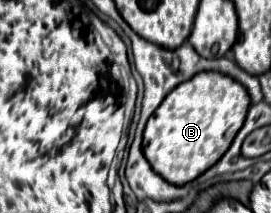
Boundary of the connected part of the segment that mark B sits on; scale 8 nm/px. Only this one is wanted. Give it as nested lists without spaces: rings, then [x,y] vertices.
[[[198,73],[198,77],[192,77],[190,81],[184,81],[174,91],[170,91],[164,103],[148,119],[142,135],[144,157],[150,161],[152,169],[168,183],[178,187],[190,183],[206,169],[210,169],[228,151],[232,139],[244,125],[248,107],[250,107],[250,97],[246,97],[246,89],[242,89],[238,81],[230,81],[228,77],[222,77],[222,73]]]

